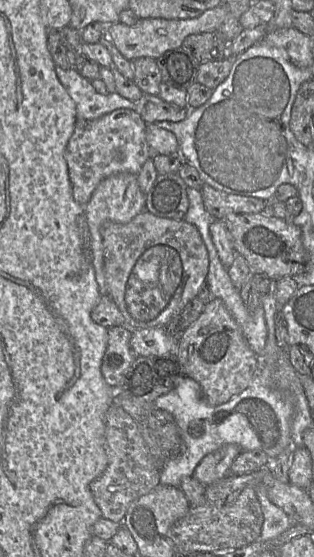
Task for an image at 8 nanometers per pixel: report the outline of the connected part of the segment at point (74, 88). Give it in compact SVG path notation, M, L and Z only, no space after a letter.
M55 67L56 75L76 105L78 120L95 120L120 108L136 110L136 104L118 93L99 94L91 81L80 76L73 68Z

